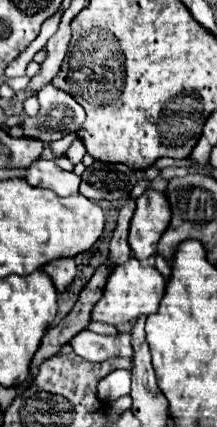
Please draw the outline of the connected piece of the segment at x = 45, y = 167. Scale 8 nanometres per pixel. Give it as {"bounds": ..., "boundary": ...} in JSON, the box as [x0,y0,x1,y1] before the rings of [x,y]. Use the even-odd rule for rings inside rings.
{"bounds":[26,160,80,196],"boundary":[[[36,160],[28,168],[26,182],[36,188],[48,188],[58,196],[72,196],[78,192],[80,178],[74,172],[66,172],[52,160]]]}

